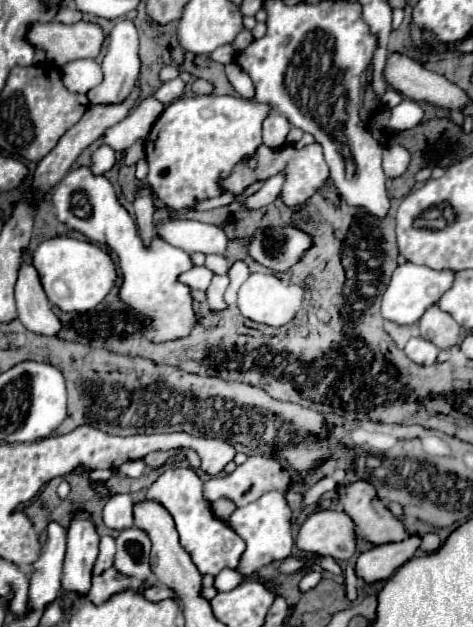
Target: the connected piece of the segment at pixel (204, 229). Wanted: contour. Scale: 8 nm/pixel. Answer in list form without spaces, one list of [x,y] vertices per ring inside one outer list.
[[[163,218],[155,224],[159,238],[185,250],[185,252],[203,252],[203,254],[223,254],[229,238],[223,228],[215,224],[203,224],[195,220],[171,220]]]

